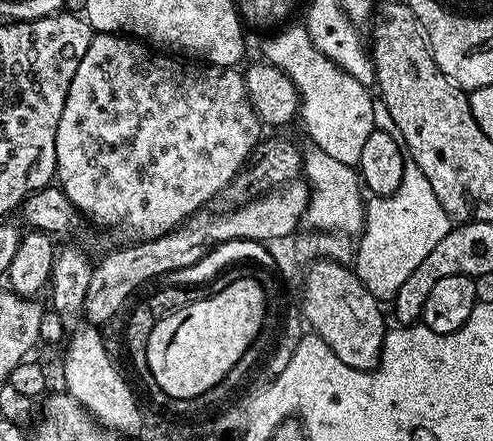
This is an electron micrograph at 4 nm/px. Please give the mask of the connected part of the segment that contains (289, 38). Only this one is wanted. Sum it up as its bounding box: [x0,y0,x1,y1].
[261,24,376,166]

